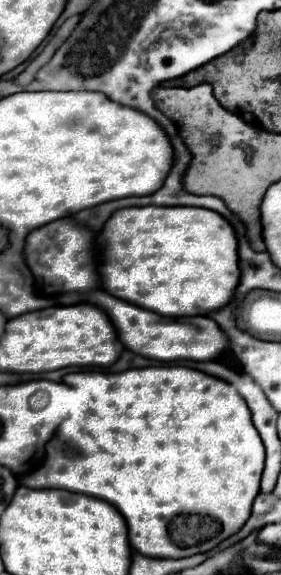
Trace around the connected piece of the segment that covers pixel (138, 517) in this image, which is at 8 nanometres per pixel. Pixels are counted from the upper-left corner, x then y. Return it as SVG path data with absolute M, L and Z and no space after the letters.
M150 366L150 368L132 368L124 372L76 372L66 374L64 384L71 387L72 394L68 394L66 400L66 420L58 426L58 432L54 438L46 444L46 460L40 466L40 470L24 476L20 482L28 488L60 488L68 492L80 492L86 496L94 496L100 500L110 502L118 508L118 512L126 518L128 530L130 530L130 546L132 550L152 556L152 558L188 558L194 554L204 554L214 550L220 542L236 534L248 520L252 500L260 492L260 476L264 470L264 444L250 420L250 410L244 402L244 398L236 392L236 388L220 378L208 376L200 370L192 370L186 366Z

